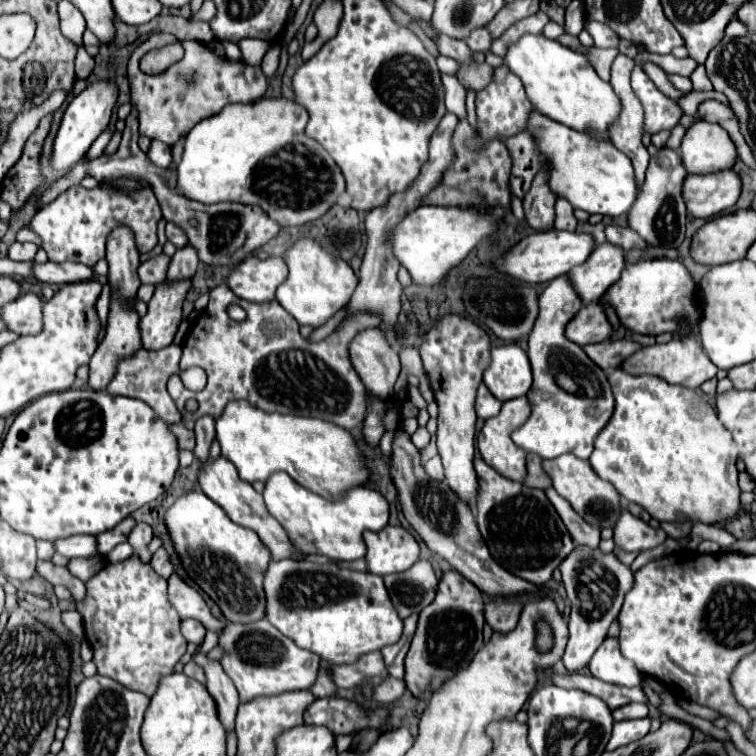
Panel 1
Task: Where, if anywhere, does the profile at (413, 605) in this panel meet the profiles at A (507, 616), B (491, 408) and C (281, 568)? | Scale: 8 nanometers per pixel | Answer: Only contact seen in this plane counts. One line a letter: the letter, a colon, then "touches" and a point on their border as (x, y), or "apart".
A: apart
B: apart
C: touches (391, 599)

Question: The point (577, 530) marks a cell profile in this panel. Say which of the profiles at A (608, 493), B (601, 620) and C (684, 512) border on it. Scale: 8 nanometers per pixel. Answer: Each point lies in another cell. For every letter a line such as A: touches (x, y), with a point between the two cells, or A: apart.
A: touches (575, 511)
B: touches (586, 546)
C: apart

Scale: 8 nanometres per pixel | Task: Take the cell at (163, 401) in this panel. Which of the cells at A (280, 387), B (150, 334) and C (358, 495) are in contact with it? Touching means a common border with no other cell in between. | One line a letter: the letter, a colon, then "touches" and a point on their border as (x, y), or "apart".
A: touches (171, 397)
B: touches (157, 349)
C: apart

